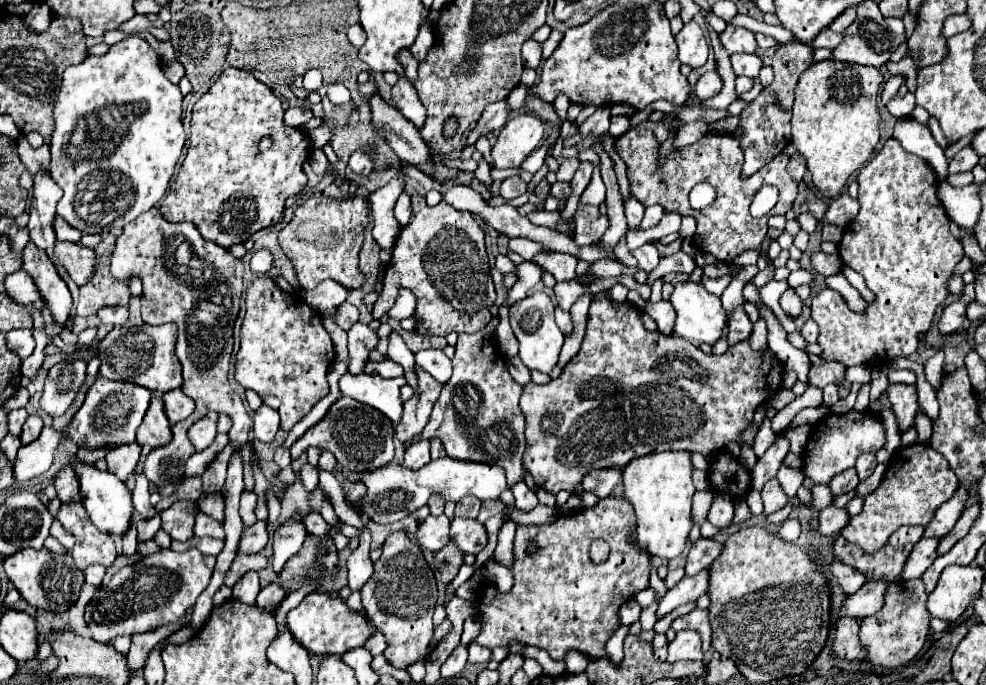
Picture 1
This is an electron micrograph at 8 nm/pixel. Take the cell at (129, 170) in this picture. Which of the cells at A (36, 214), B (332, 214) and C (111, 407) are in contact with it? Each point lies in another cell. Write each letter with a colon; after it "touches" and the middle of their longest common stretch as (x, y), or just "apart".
A: touches (59, 187)
B: apart
C: apart

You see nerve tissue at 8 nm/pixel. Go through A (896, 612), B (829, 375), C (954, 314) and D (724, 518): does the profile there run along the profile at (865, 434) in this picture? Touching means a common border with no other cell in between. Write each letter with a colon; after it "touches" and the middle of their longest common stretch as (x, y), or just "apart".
A: apart
B: apart
C: apart
D: apart

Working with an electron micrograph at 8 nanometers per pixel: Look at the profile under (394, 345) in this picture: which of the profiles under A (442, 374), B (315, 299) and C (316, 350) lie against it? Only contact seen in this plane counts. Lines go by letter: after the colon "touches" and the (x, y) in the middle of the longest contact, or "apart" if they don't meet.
A: touches (414, 360)
B: apart
C: apart

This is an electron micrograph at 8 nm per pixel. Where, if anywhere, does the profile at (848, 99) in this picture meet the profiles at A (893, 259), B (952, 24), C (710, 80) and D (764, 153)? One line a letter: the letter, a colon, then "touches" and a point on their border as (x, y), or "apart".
A: touches (866, 162)
B: apart
C: apart
D: touches (794, 99)

